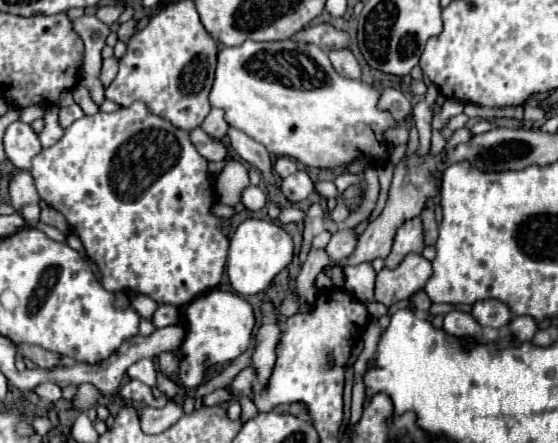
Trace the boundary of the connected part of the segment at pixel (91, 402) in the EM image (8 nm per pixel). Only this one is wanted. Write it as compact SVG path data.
M86 382L86 384L80 384L80 386L78 386L78 390L76 390L76 396L74 396L72 404L74 404L74 408L76 408L76 410L86 412L86 410L90 410L92 406L96 406L96 404L98 404L98 398L100 398L98 388L96 388L96 386L90 386L90 384Z

